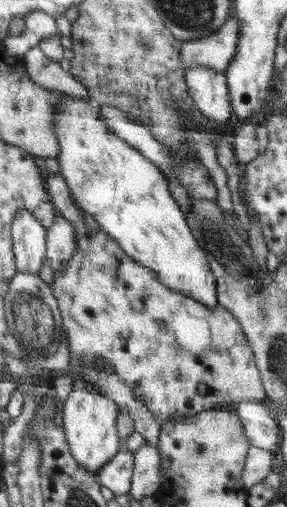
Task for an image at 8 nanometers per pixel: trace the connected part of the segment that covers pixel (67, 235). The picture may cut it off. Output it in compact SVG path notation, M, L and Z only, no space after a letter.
M58 217L53 227L48 229L47 262L53 271L59 271L67 266L75 251L74 226L67 219Z

